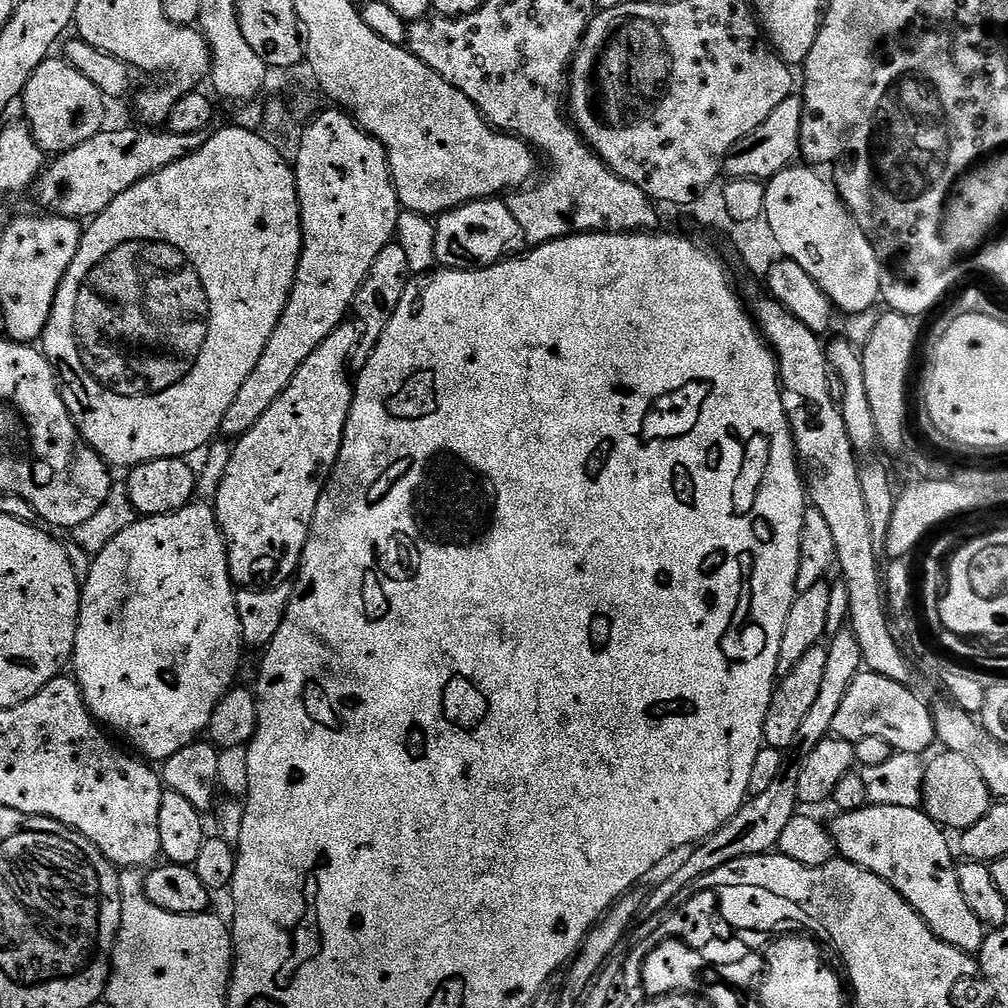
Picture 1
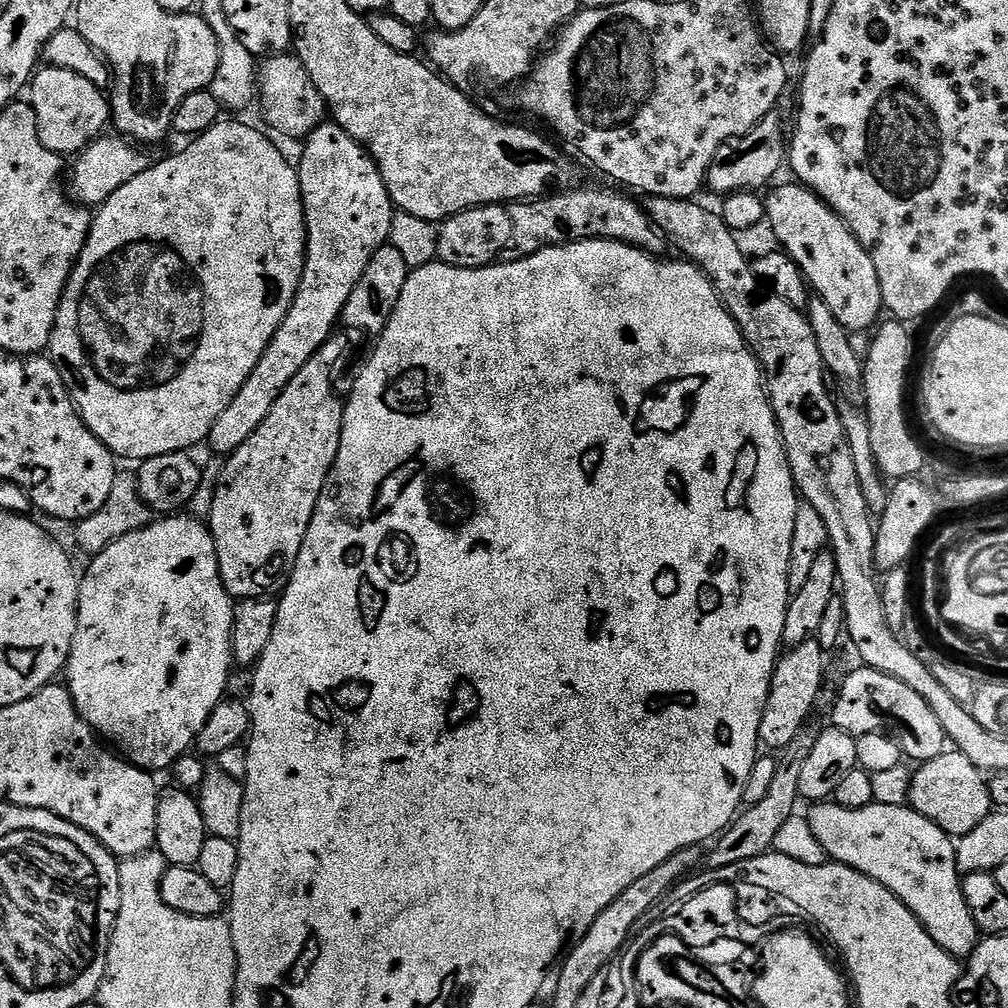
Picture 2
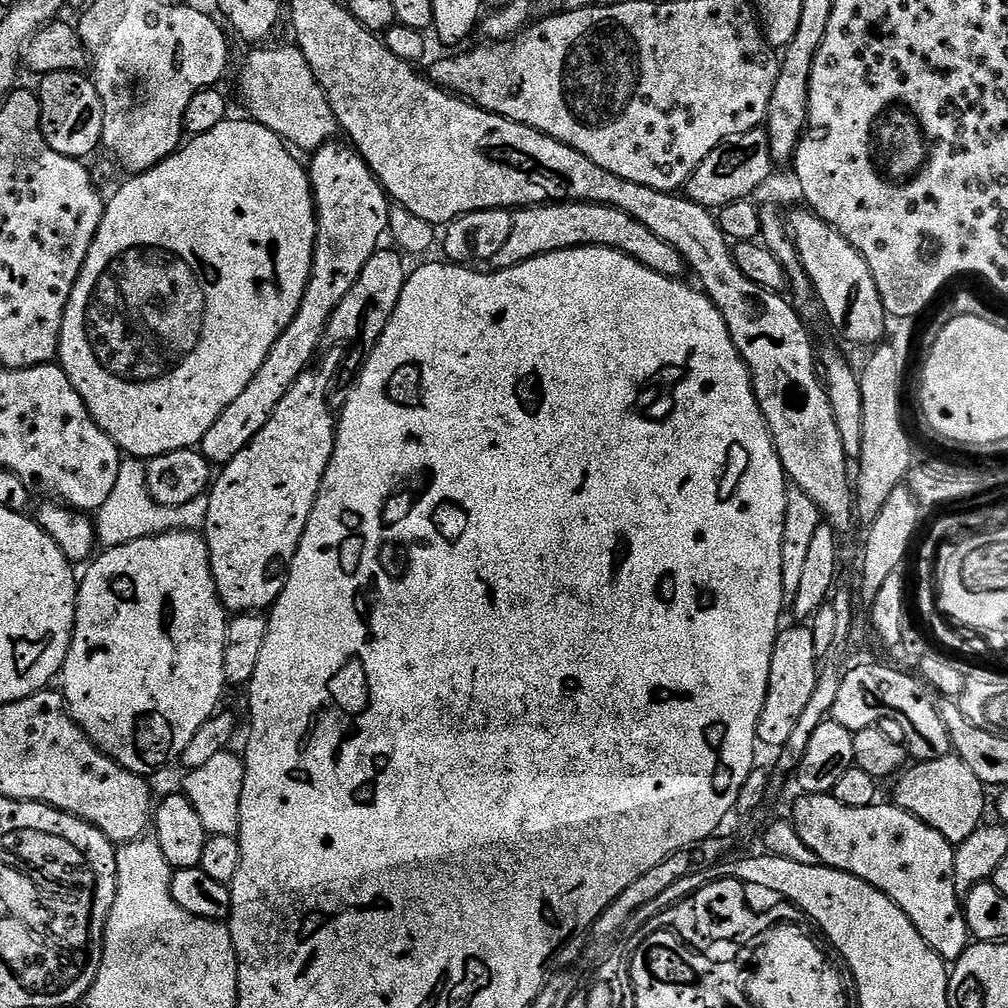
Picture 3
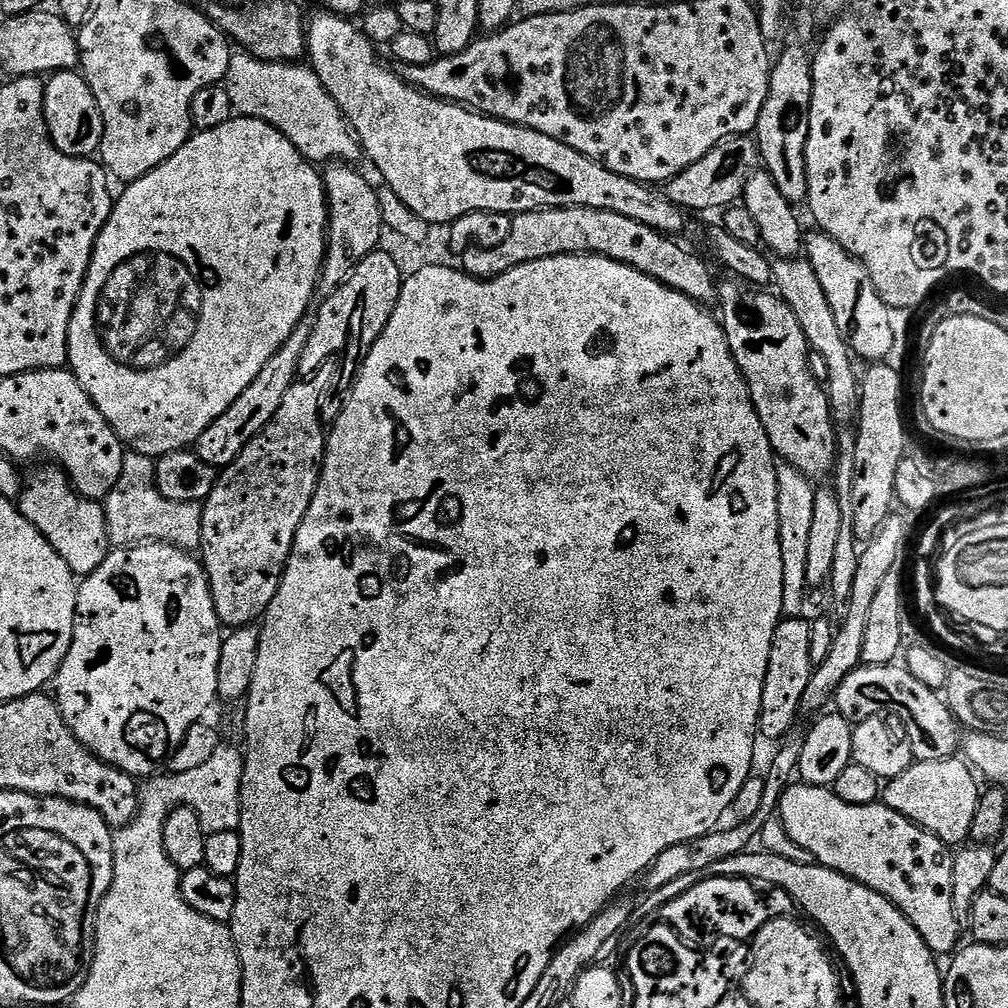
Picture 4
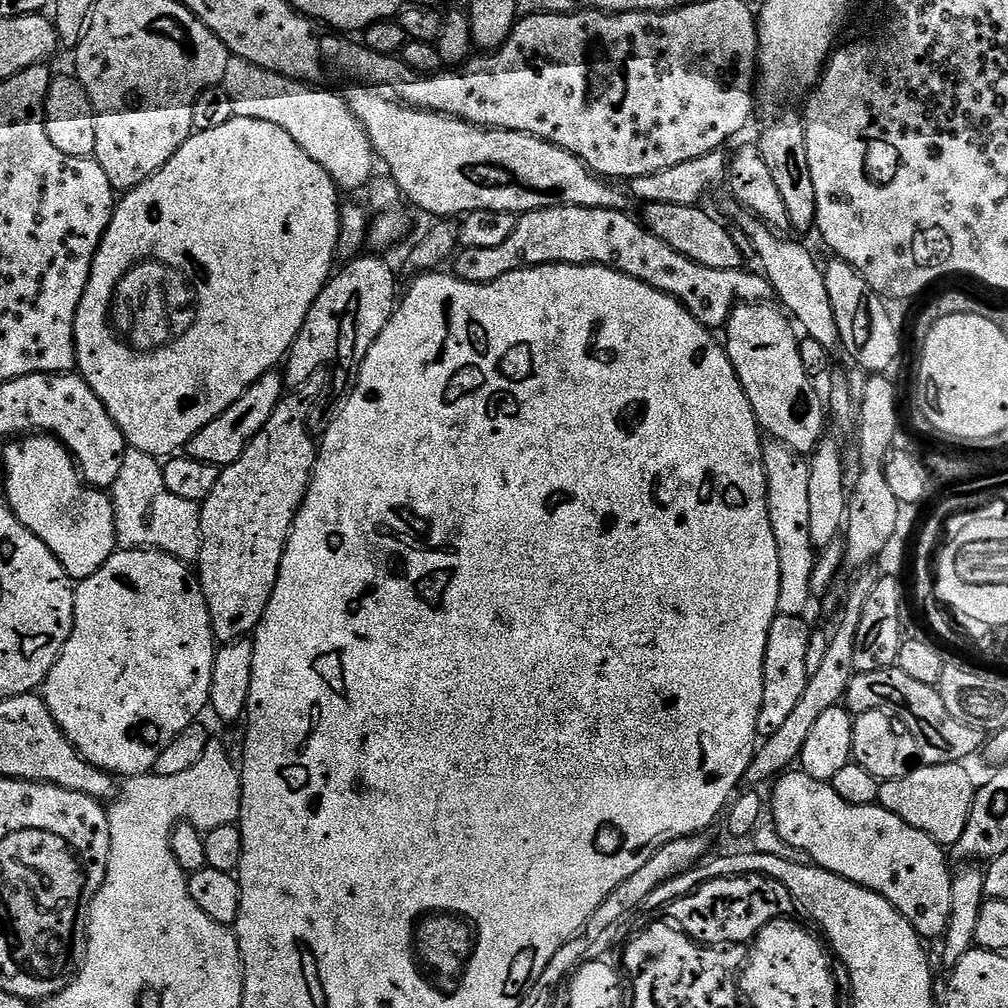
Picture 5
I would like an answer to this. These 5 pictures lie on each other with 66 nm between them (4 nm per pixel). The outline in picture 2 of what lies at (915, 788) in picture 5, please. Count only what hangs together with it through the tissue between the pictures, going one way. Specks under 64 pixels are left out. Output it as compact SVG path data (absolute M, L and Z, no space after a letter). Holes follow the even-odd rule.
M945 750L938 758L923 761L917 768L920 769L912 772L907 803L918 814L922 814L922 818L930 818L930 822L934 822L934 826L938 826L948 836L959 838L970 834L970 830L974 830L974 826L978 826L978 822L982 822L982 818L993 811L985 773L961 752Z

